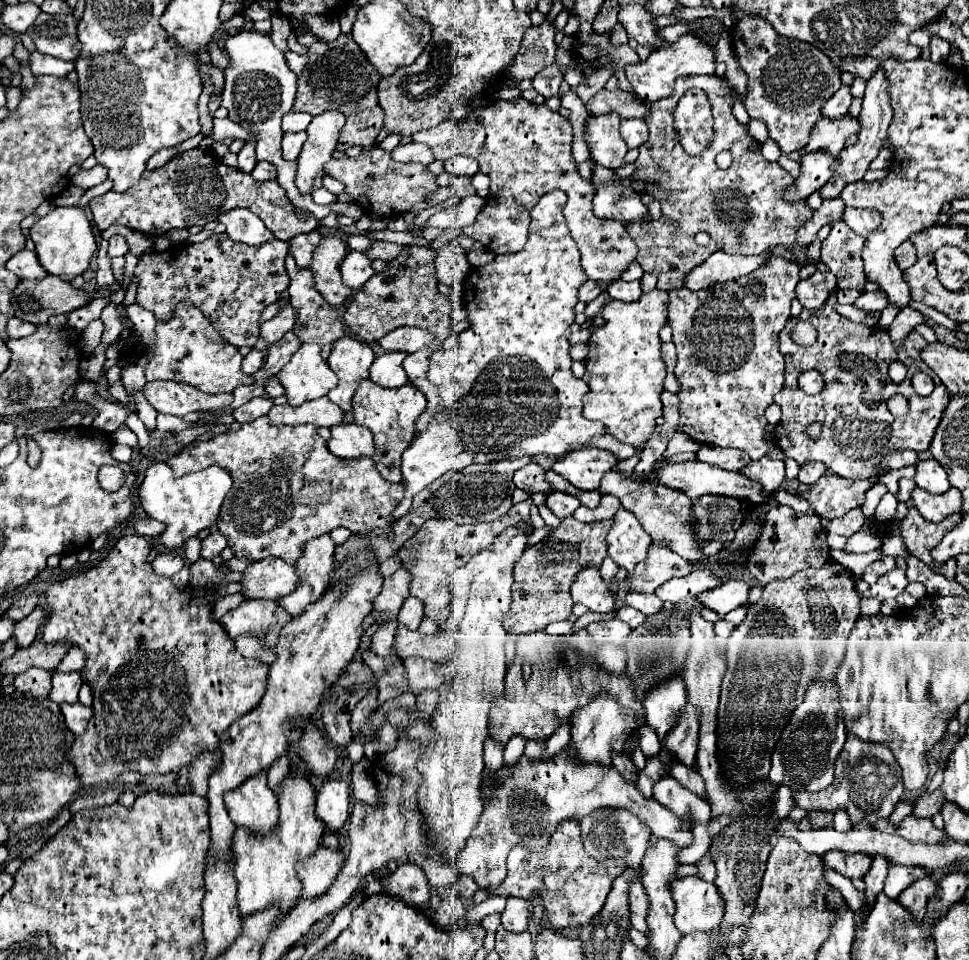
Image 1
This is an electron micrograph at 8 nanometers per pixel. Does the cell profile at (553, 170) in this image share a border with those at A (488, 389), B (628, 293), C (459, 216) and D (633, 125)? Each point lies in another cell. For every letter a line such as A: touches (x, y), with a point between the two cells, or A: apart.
A: touches (566, 226)
B: touches (612, 281)
C: touches (477, 214)
D: apart

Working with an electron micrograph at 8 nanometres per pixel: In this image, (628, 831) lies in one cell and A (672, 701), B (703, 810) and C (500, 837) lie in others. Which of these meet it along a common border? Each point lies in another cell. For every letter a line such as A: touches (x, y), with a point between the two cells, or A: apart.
A: apart
B: apart
C: touches (620, 809)

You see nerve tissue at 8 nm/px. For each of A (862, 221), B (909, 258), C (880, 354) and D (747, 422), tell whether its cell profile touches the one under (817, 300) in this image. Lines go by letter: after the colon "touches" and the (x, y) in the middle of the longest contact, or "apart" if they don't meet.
A: apart
B: apart
C: touches (825, 302)
D: touches (795, 288)

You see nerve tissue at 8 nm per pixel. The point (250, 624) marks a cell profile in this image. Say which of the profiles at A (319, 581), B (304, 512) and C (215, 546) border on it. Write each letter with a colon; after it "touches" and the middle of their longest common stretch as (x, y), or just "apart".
A: touches (284, 609)
B: apart
C: apart

